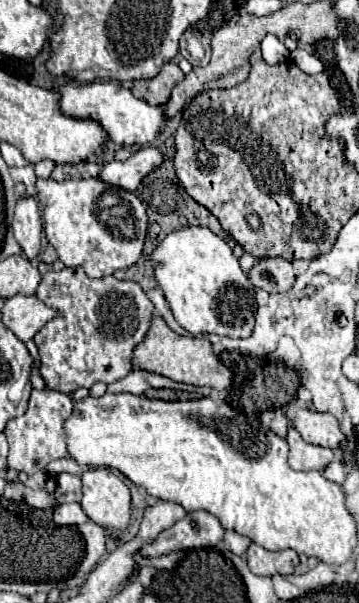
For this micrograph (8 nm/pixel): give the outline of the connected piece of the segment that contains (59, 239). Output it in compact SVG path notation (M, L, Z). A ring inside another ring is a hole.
M37 179L37 195L43 205L43 229L47 241L55 247L59 259L67 267L83 267L87 277L99 279L105 275L113 275L117 269L127 269L137 263L143 251L143 239L147 234L149 219L146 205L133 193L119 189L122 200L129 203L135 219L135 238L115 238L111 231L99 221L95 206L99 197L107 193L107 183L99 179L69 179L63 183L51 179Z

